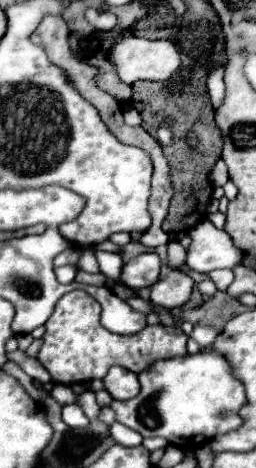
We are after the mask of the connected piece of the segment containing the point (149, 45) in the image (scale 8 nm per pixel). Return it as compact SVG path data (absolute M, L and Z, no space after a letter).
M126 29L120 33L116 44L110 50L109 59L116 66L120 80L127 85L133 85L138 80L168 81L180 69L180 57L172 41L140 39Z

